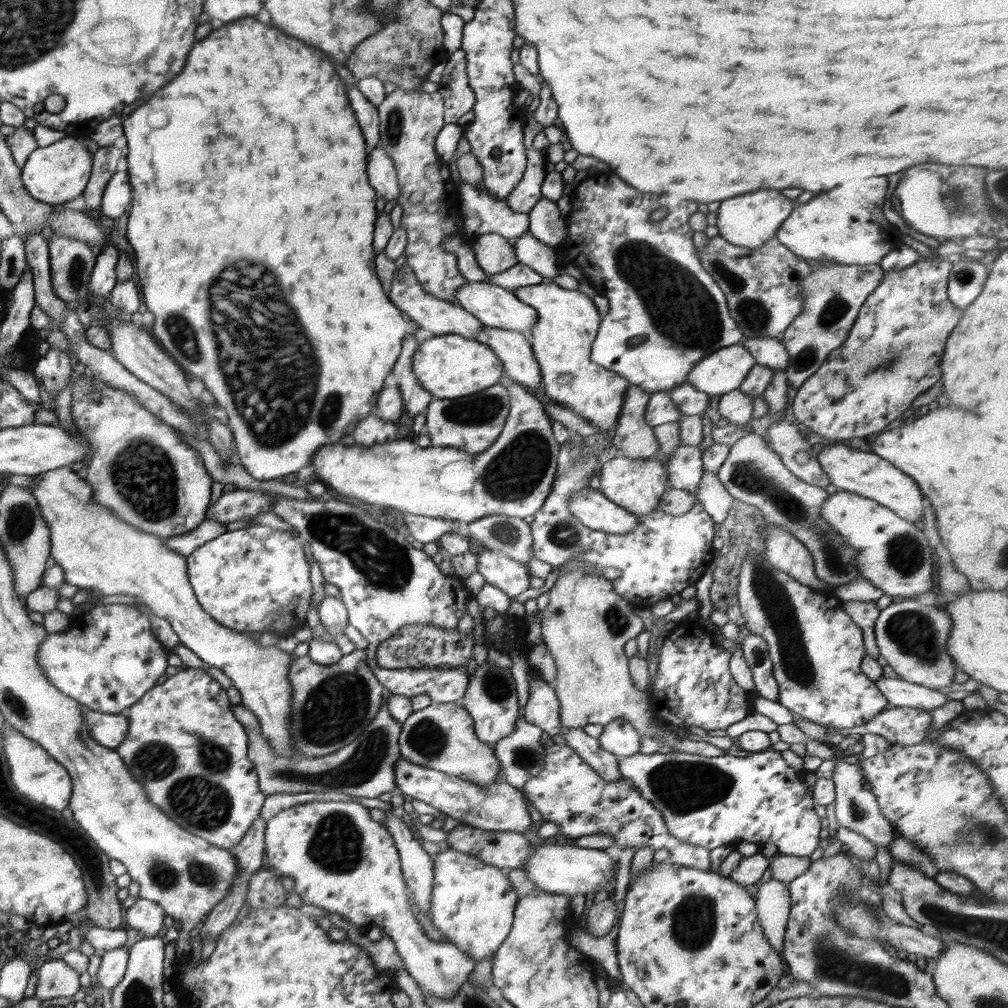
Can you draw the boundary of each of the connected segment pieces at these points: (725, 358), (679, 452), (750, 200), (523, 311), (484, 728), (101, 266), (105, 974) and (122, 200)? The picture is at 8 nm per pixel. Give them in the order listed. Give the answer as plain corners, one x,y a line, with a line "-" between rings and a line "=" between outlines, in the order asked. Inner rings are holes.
732,344
696,362
685,382
711,396
722,396
739,389
756,365
752,353
744,345
=
681,444
674,450
667,463
667,476
675,490
687,491
696,498
704,474
702,452
698,447
684,447
=
756,190
756,192
748,192
744,196
733,196
721,201
717,211
718,235
734,245
758,248
775,236
776,231
784,220
788,219
795,205
796,202
788,200
779,190
=
476,281
464,284
456,292
456,300
456,304
464,308
464,310
470,311
470,314
473,314
475,317
478,317
486,327
504,328
522,333
524,330
532,328
534,322
538,322
538,312
536,312
536,309
516,298
512,291
490,282
=
485,661
482,665
477,665
469,678
466,692
459,703
468,711
470,718
474,721
478,739
488,743
488,745
496,745
498,740
514,731
520,711
516,683
510,667
490,666
488,661
=
108,244
96,258
95,272
92,272
92,294
96,298
110,294
118,282
116,267
119,262
119,250
=
120,947
105,951
100,962
100,970
96,976
97,987
114,989
123,980
130,960
128,948
=
120,171
112,175
107,182
101,200
101,215
106,215
108,221
121,217
132,202
132,188
128,172

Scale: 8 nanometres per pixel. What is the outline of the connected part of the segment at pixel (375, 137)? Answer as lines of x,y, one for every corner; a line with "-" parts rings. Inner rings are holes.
348,85
347,90
350,102
352,102
352,108
354,108
356,118
358,118
358,124
362,128
362,132
364,132
364,138
366,138
366,148
368,148
368,152
372,152
380,142
377,106
370,104
370,101
358,90
356,85

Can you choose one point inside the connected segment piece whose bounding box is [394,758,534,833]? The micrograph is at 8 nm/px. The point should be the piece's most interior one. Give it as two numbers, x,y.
500,807

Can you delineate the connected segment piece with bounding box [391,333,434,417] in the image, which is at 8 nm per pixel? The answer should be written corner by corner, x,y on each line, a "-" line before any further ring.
410,333
410,338
404,338
401,344
401,353
394,363
391,374
395,376
396,386
402,394
405,412
410,417
420,414
434,398
428,390
420,386
414,372
412,372
412,355
418,349
420,340
416,333

